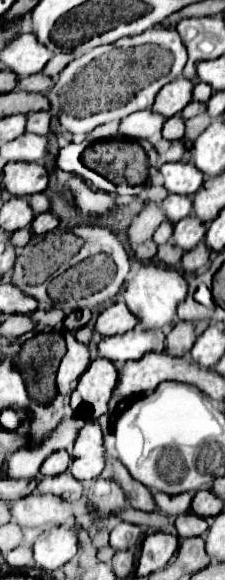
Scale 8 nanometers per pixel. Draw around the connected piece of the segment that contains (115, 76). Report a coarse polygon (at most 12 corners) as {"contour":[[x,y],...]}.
{"contour":[[176,29],[102,45],[70,63],[66,131],[150,109],[188,61]]}

